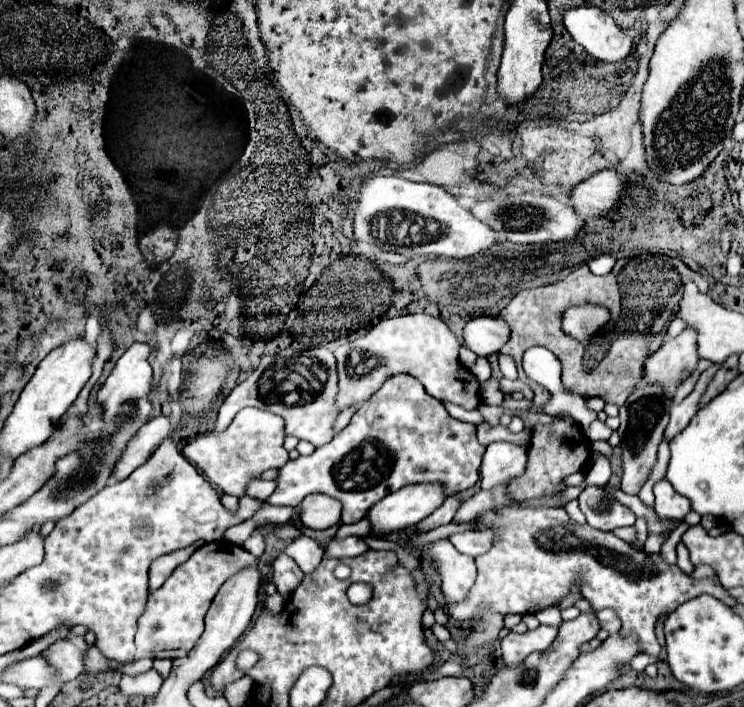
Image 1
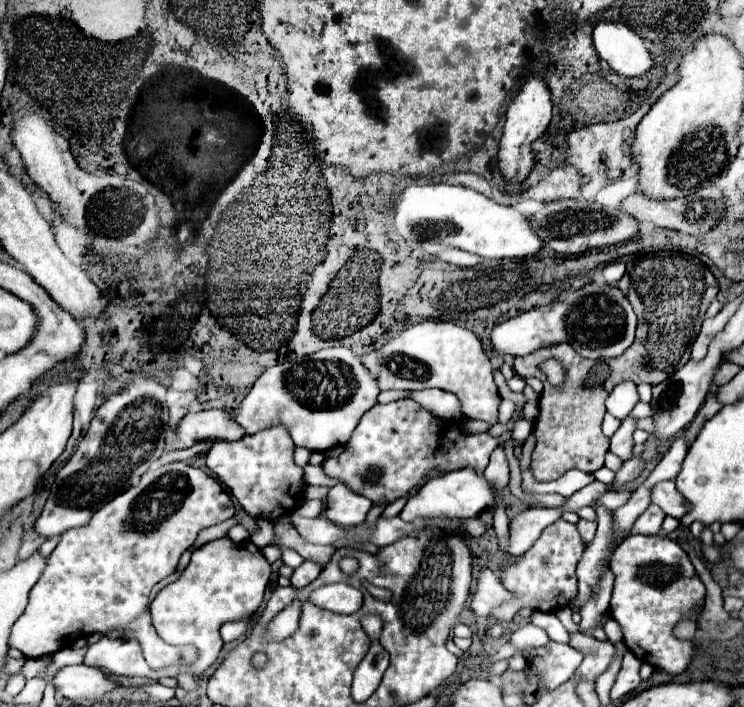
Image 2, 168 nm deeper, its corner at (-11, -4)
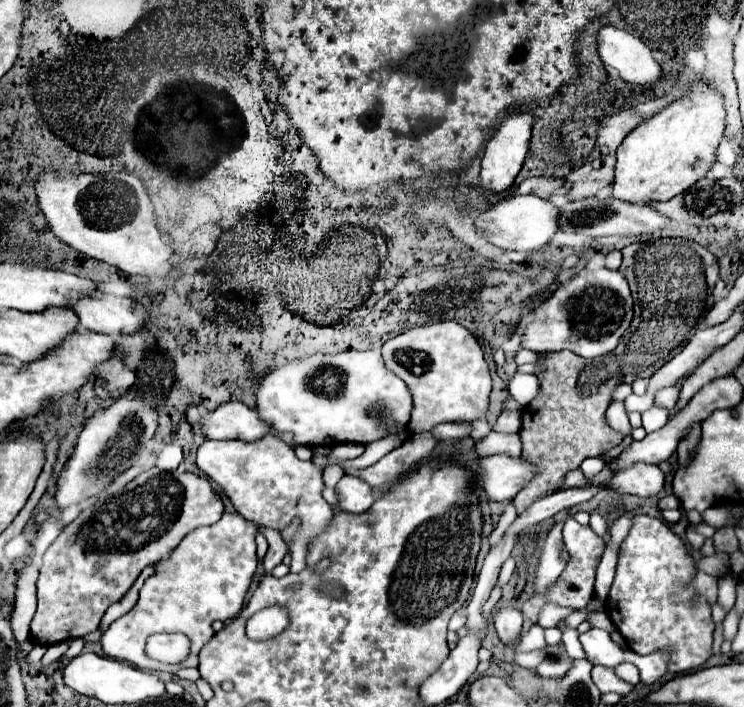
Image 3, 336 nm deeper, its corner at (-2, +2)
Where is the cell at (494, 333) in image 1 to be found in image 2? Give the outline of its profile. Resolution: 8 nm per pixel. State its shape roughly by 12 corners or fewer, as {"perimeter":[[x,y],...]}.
{"perimeter":[[590,282],[548,310],[492,330],[500,354],[560,342],[610,360],[632,346],[636,314],[616,286]]}

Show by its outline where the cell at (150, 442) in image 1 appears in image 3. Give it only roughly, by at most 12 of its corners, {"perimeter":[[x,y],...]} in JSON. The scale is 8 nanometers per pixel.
{"perimeter":[[225,402],[197,424],[205,438],[255,440],[267,432],[255,410]]}

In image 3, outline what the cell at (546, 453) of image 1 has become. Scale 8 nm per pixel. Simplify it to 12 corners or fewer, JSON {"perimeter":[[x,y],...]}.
{"perimeter":[[689,240],[621,250],[635,302],[619,346],[539,356],[521,412],[535,466],[517,512],[617,446],[619,382],[653,376],[705,312]]}

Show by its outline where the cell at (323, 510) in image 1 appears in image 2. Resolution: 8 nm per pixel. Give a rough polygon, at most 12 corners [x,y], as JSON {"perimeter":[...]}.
{"perimeter":[[344,484],[330,488],[326,518],[342,528],[366,520],[372,500]]}

